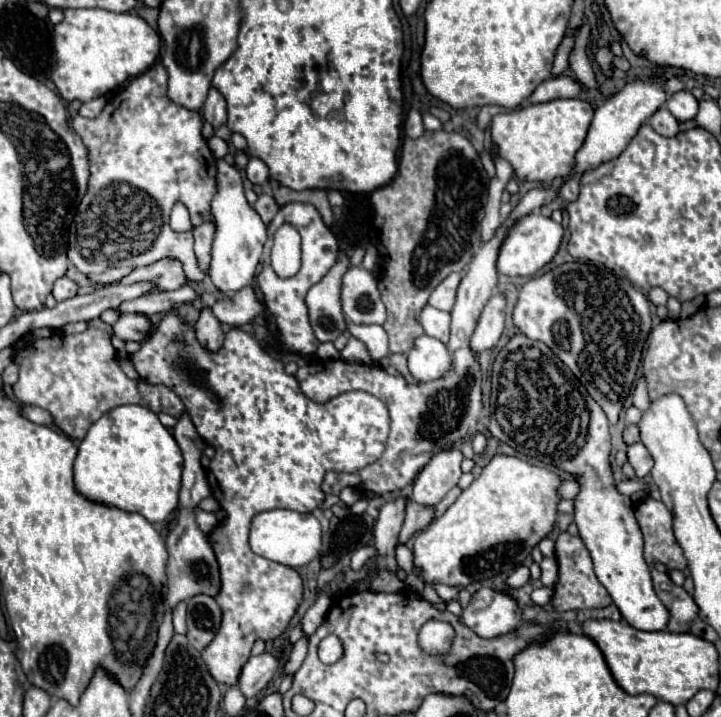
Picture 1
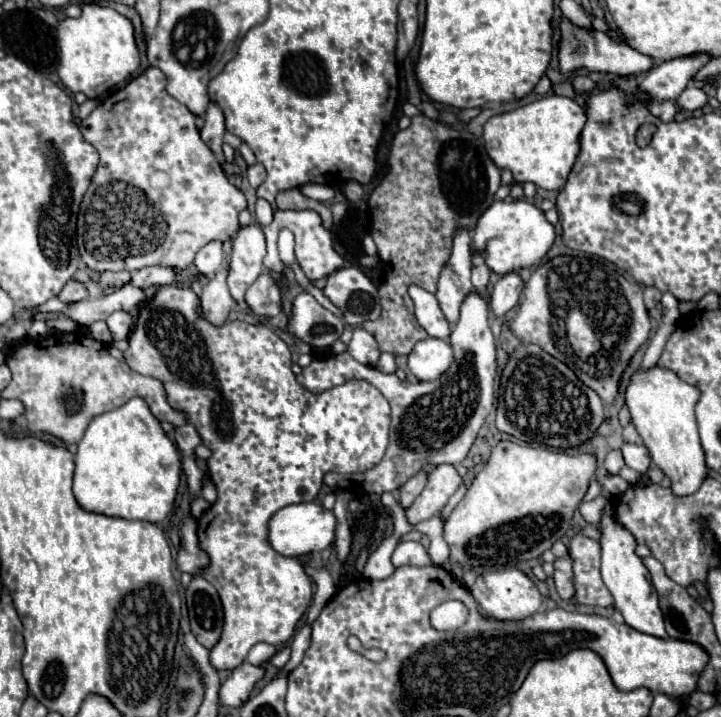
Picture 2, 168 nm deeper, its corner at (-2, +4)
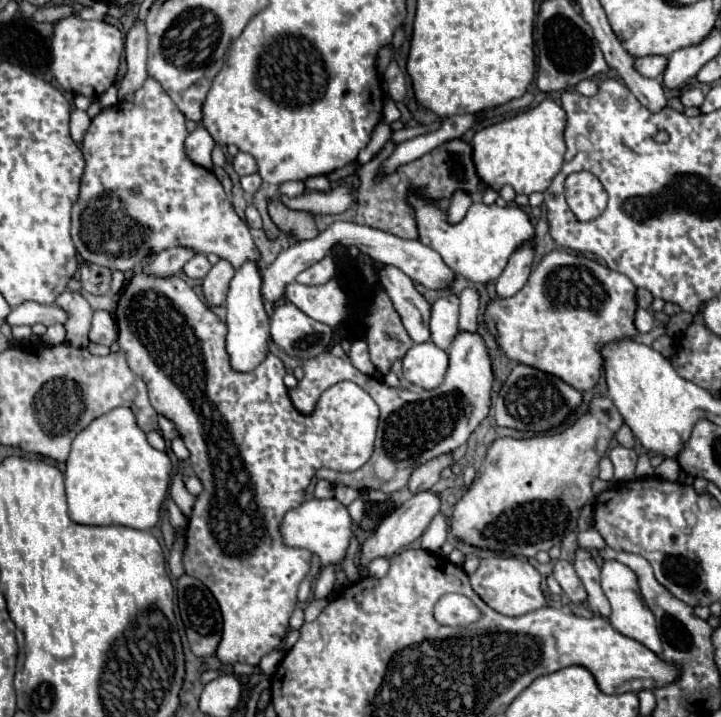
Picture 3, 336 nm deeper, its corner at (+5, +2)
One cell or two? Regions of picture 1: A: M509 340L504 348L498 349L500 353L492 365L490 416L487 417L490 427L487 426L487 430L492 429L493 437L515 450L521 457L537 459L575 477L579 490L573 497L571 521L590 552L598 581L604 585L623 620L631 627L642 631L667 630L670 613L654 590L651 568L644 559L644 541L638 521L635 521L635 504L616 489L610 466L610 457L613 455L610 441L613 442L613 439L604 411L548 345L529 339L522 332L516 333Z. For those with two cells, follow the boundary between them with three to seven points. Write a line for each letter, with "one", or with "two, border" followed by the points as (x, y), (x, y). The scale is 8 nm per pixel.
A: one

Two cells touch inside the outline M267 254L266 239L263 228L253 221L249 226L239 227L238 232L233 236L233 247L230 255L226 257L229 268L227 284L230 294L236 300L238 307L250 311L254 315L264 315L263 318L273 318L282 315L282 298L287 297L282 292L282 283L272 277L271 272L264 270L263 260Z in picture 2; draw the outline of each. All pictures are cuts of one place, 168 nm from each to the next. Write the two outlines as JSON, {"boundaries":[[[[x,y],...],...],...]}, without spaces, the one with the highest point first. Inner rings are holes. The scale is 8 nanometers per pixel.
{"boundaries":[[[[256,221],[249,226],[239,227],[233,236],[232,252],[226,257],[229,268],[227,284],[238,307],[246,307],[245,295],[256,278],[264,272],[263,260],[266,254],[263,228]]],[[[264,270],[245,295],[246,309],[250,307],[254,315],[273,318],[282,315],[282,298],[285,297],[287,294],[282,292],[282,283],[276,281],[271,272]]]]}

